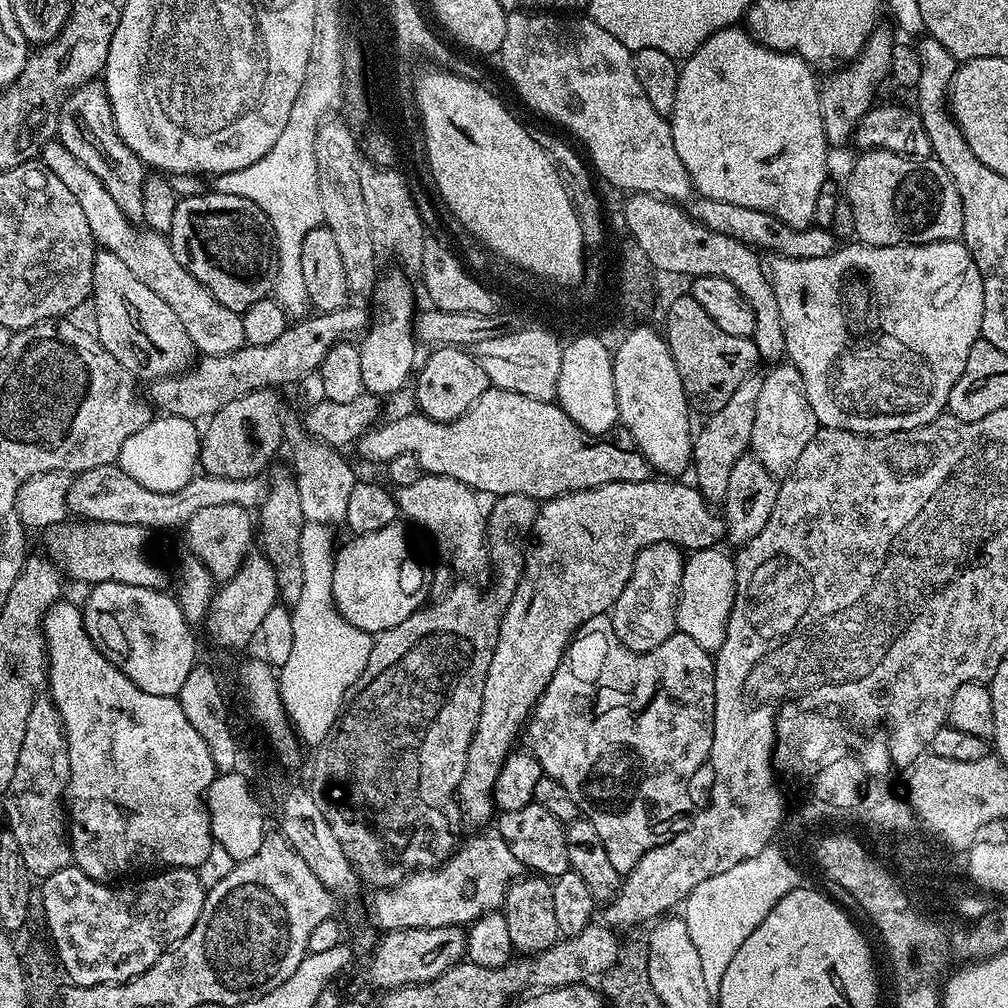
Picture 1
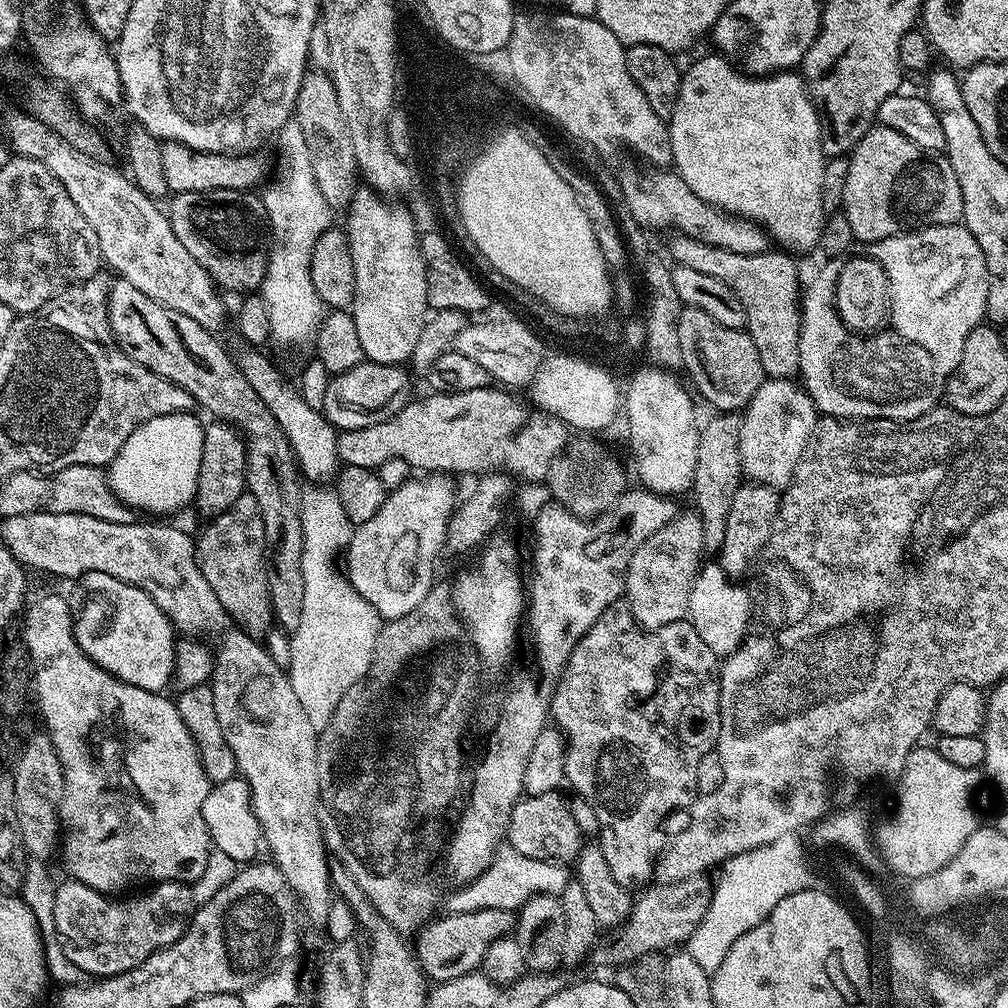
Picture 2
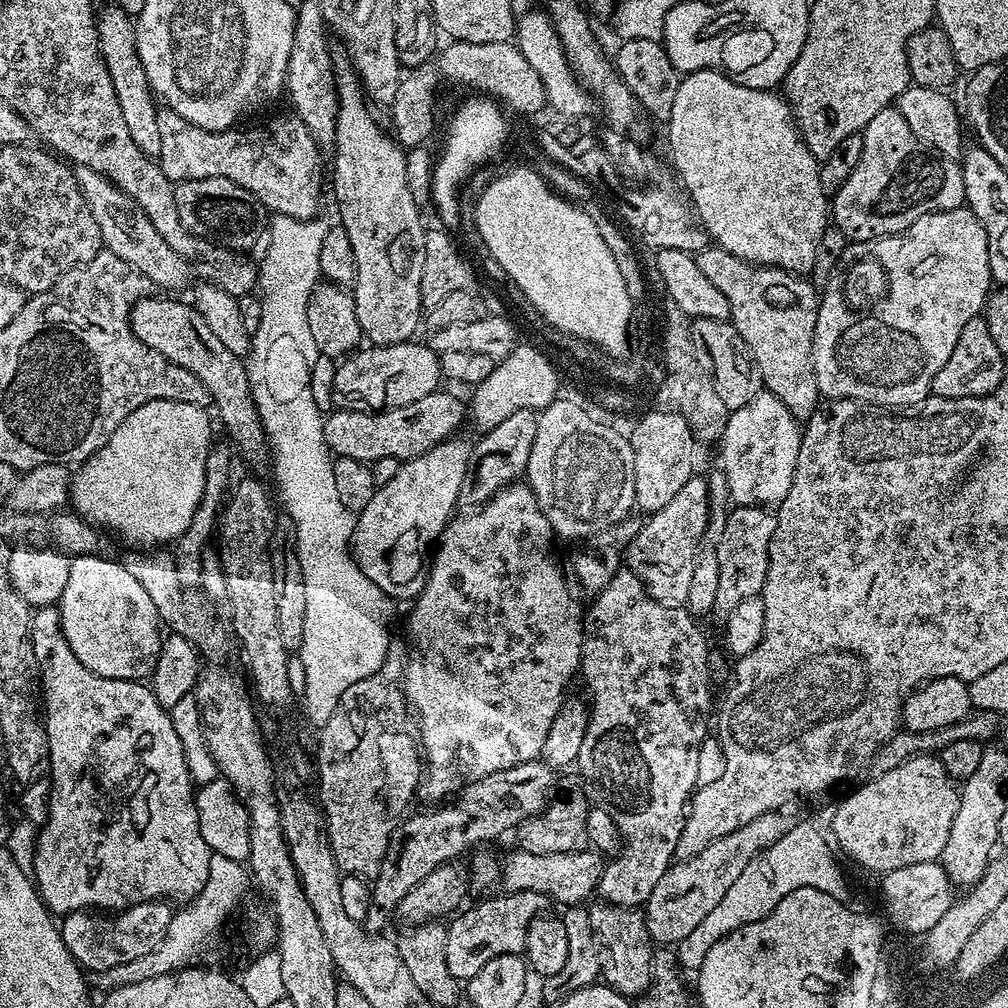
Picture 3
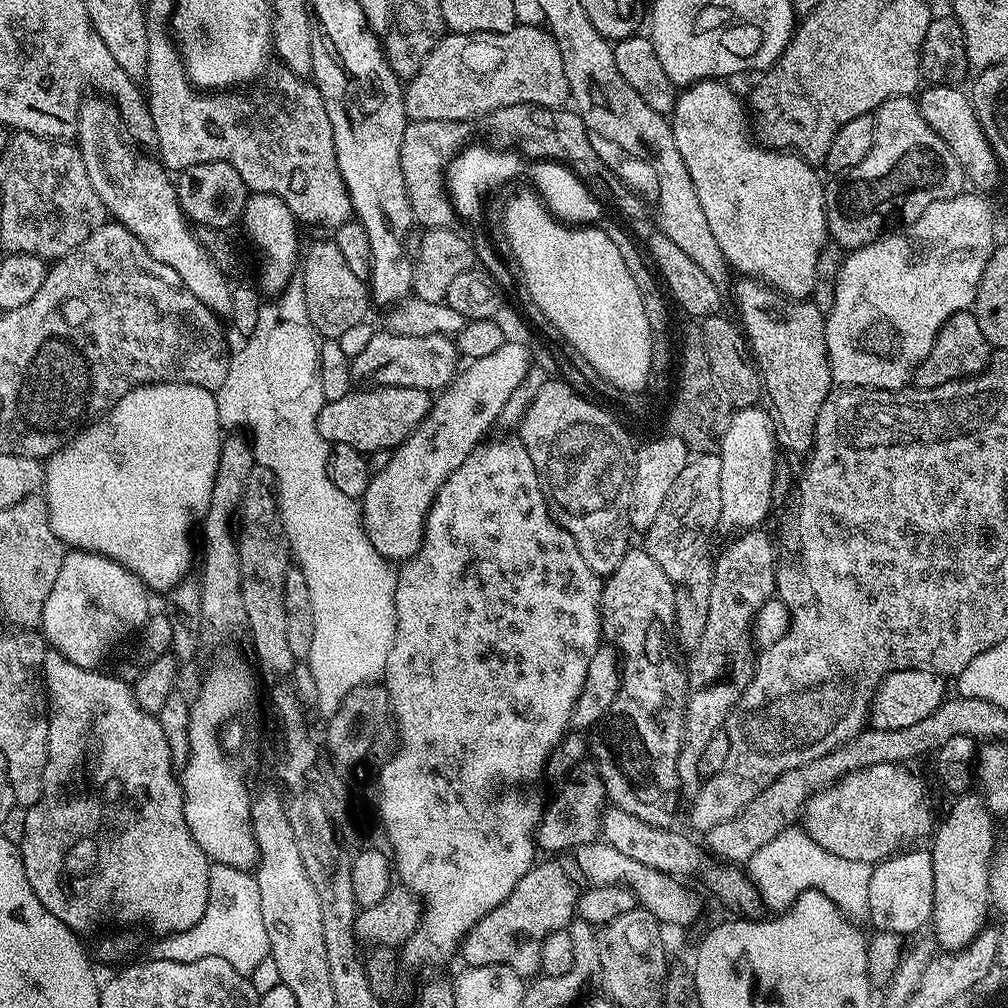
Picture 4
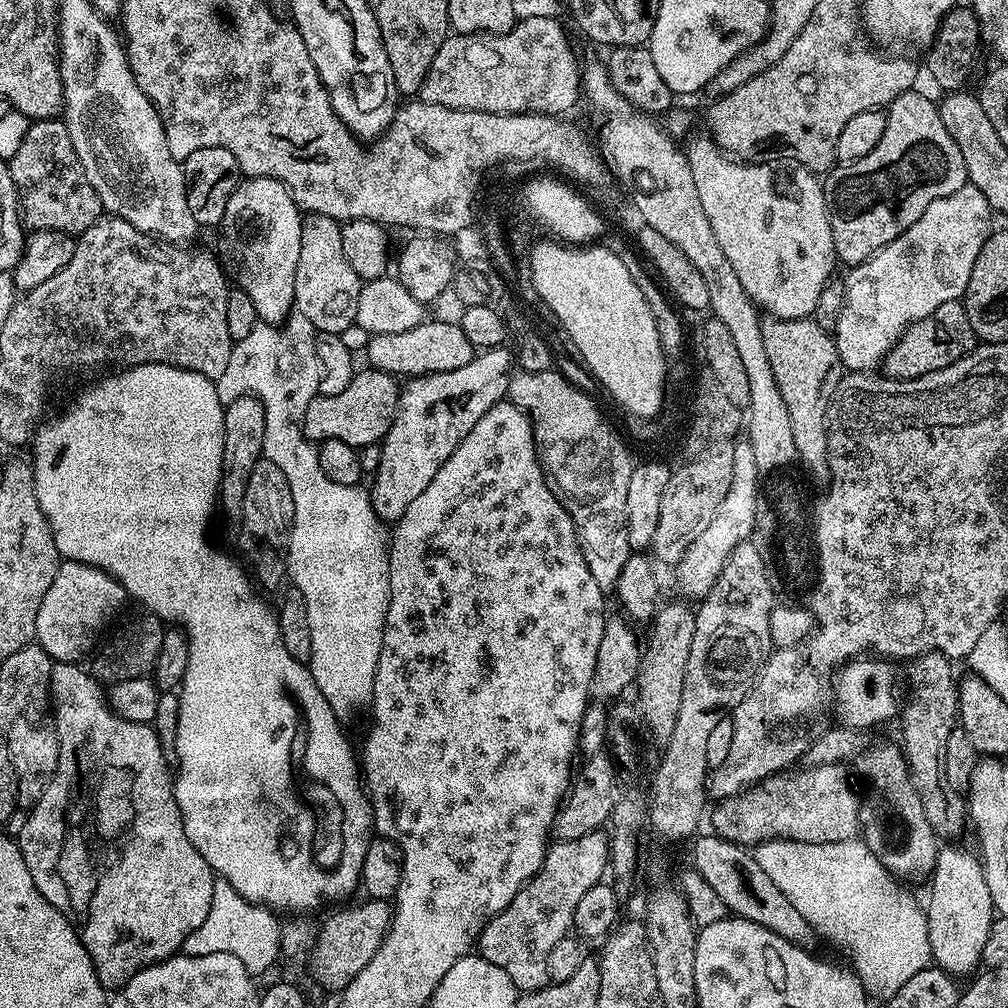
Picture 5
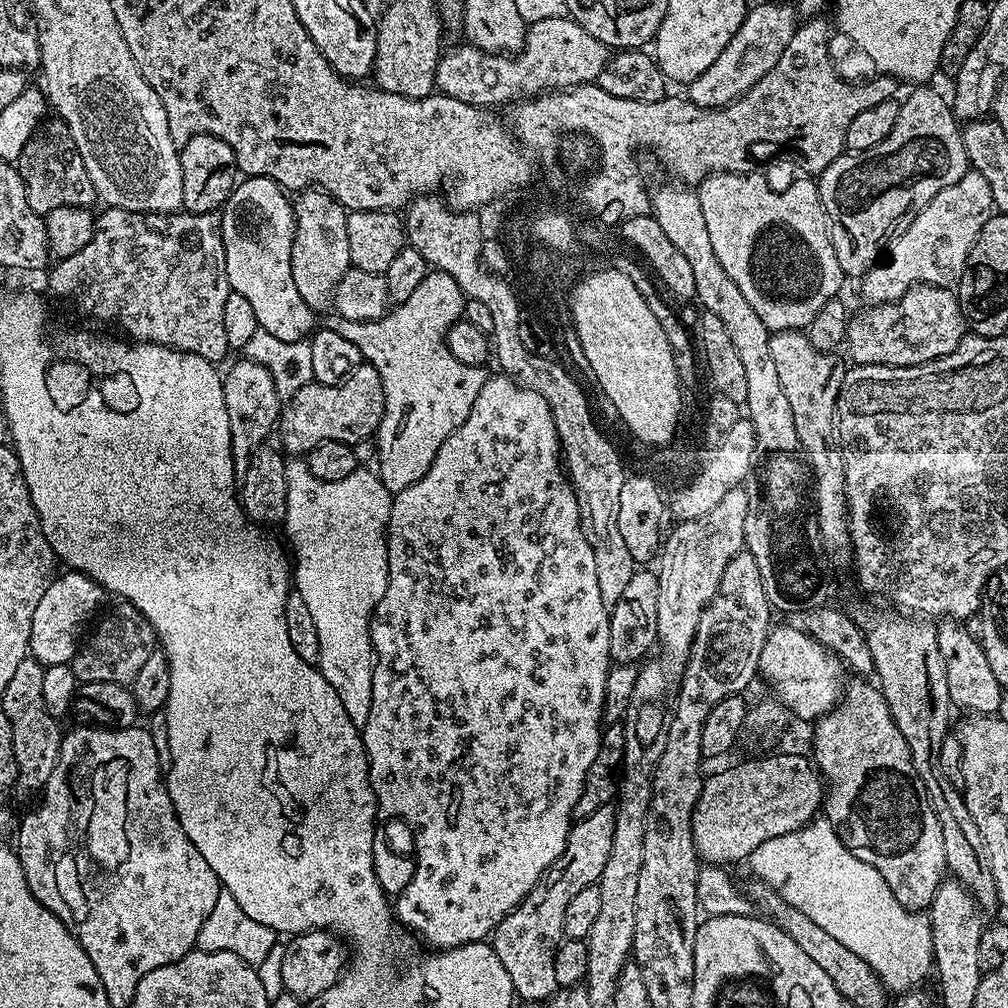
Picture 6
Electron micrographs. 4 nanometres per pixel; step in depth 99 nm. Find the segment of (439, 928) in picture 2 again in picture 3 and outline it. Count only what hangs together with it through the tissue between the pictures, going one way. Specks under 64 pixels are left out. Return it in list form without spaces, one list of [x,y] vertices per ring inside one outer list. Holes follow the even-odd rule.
[[[534,890],[499,895],[473,908],[465,907],[447,925],[446,965],[449,966],[450,974],[459,982],[474,978],[474,974],[478,974],[478,970],[482,970],[482,966],[494,958],[521,955],[526,946],[526,930],[530,930],[530,922],[534,922],[534,918],[545,911],[546,898]]]

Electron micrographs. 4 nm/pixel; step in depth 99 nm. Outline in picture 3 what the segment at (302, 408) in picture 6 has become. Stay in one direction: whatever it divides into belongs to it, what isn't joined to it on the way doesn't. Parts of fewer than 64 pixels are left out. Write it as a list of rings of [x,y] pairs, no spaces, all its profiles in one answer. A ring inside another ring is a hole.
[[[437,390],[426,394],[426,398],[418,398],[418,402],[410,402],[410,406],[401,408],[386,408],[383,410],[360,410],[364,412],[339,412],[333,411],[324,421],[324,441],[331,450],[333,457],[354,458],[371,462],[378,458],[398,458],[401,462],[412,460],[426,450],[438,446],[444,440],[455,437],[456,432],[466,420],[466,404],[456,396],[451,396],[445,390]]]

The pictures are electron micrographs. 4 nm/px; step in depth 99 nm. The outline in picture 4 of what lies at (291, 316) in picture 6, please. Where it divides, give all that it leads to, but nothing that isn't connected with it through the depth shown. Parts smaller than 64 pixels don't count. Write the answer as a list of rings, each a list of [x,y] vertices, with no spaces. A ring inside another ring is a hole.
[[[253,193],[249,195],[242,225],[252,240],[258,254],[259,287],[269,296],[280,295],[293,281],[294,270],[298,268],[300,255],[298,250],[298,221],[293,212],[276,195]]]

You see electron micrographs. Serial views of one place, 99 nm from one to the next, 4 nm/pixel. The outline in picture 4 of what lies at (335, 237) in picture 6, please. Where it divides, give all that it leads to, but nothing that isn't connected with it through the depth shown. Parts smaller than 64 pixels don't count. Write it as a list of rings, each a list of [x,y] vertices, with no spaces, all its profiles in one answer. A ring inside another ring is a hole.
[[[328,239],[322,241],[321,244],[314,245],[308,252],[308,258],[303,259],[302,272],[303,268],[302,283],[306,294],[306,306],[310,310],[312,325],[316,327],[321,337],[339,338],[345,336],[351,328],[361,327],[365,323],[364,315],[368,312],[368,304],[370,305],[369,285],[360,280],[358,274],[354,274],[354,270],[350,270],[350,266],[346,266],[346,260],[342,258],[342,250],[338,250],[336,243]]]

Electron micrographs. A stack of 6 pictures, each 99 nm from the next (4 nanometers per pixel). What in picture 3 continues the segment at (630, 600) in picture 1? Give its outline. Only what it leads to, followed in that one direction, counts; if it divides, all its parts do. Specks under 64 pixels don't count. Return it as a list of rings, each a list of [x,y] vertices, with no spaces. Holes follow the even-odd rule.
[[[693,476],[688,479],[686,485],[674,494],[673,501],[663,507],[662,510],[651,513],[650,522],[645,521],[639,530],[639,533],[628,545],[625,553],[627,567],[632,572],[638,574],[648,593],[661,604],[670,604],[673,606],[683,605],[689,596],[691,575],[693,573],[694,552],[698,546],[702,534],[705,532],[707,520],[709,518],[709,488],[705,477]]]

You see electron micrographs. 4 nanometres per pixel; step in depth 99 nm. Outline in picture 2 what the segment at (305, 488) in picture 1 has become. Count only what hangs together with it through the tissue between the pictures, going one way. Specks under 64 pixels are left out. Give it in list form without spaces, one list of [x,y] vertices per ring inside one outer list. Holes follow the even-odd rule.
[[[256,346],[241,347],[238,363],[246,382],[254,386],[254,394],[262,398],[266,410],[274,414],[278,426],[286,434],[290,446],[296,455],[296,463],[303,475],[312,479],[312,482],[328,482],[336,476],[340,455],[336,445],[337,429],[333,428],[332,423],[324,417],[323,411],[319,408],[306,406],[306,402],[300,397],[299,387],[292,384],[286,377],[280,376],[280,372],[263,356],[261,349]]]

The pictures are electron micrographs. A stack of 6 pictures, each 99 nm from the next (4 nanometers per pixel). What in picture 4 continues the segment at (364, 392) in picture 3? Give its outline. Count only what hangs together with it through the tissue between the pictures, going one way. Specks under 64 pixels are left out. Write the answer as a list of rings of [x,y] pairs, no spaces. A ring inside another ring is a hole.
[[[391,330],[376,332],[367,337],[362,354],[351,357],[353,377],[357,381],[369,380],[369,385],[382,388],[413,388],[439,393],[458,375],[456,342],[442,334],[425,336],[398,336]]]

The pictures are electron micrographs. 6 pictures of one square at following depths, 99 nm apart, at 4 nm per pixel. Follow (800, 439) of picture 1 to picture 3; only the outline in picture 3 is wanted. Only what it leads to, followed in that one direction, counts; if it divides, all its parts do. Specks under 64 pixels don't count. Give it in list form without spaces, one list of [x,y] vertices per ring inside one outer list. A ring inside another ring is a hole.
[[[762,390],[746,406],[729,411],[726,430],[720,437],[720,464],[725,480],[729,484],[731,503],[741,508],[759,508],[761,506],[778,506],[790,494],[794,470],[800,453],[801,425],[792,417],[790,410],[774,398],[767,390]]]

